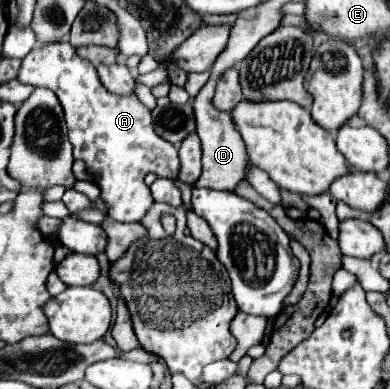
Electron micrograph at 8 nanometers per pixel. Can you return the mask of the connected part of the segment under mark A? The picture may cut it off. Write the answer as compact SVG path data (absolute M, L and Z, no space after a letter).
M69 41L37 43L23 59L17 81L33 87L49 87L59 97L69 127L73 157L81 159L89 173L93 173L99 189L103 187L107 215L115 221L139 221L154 203L144 182L145 175L153 171L159 177L175 177L179 157L175 145L155 133L151 111L139 101L135 91L127 97L109 93L95 65L79 57Z

